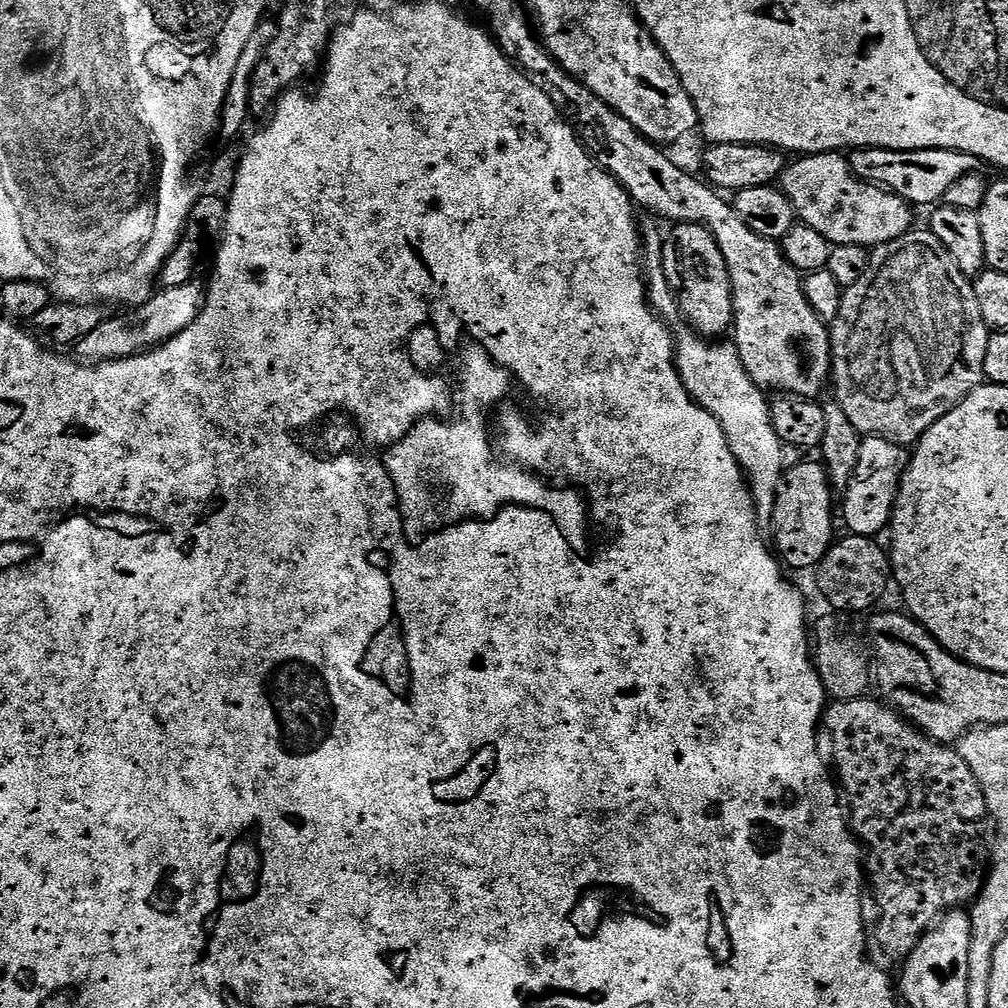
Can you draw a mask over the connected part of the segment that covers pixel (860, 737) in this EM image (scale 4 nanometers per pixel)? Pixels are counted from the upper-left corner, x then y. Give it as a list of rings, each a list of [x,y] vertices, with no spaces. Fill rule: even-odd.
[[[868,699],[838,700],[829,703],[824,713],[822,728],[823,731],[828,731],[828,736],[832,739],[830,760],[834,765],[834,776],[838,781],[839,791],[846,801],[847,819],[850,821],[850,827],[856,839],[860,841],[863,851],[866,853],[866,880],[870,885],[871,903],[872,900],[876,903],[876,925],[873,928],[871,925],[870,928],[871,951],[873,953],[876,951],[877,954],[875,953],[875,955],[881,961],[897,960],[897,962],[903,962],[908,959],[909,954],[914,950],[914,946],[918,946],[920,939],[928,933],[928,929],[945,912],[955,909],[957,906],[971,905],[980,897],[980,891],[984,889],[986,865],[990,859],[986,843],[988,811],[986,810],[986,798],[978,786],[978,778],[974,778],[970,766],[966,766],[966,762],[960,757],[959,751],[955,747],[939,744],[938,741],[925,736],[911,720],[905,720],[899,712],[895,712],[893,708],[888,707],[879,699],[876,699],[877,701]]]

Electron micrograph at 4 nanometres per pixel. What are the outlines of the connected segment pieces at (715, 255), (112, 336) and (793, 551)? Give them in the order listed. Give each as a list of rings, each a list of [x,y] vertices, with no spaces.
[[[677,224],[664,242],[664,273],[680,303],[680,315],[705,338],[720,338],[732,327],[732,287],[718,242],[703,224]]]
[[[199,279],[186,282],[182,286],[164,288],[137,303],[136,309],[129,316],[105,318],[90,334],[76,341],[74,345],[75,359],[91,365],[101,364],[106,360],[120,360],[123,356],[135,356],[136,353],[158,346],[170,337],[176,336],[198,316],[204,306],[205,285]]]
[[[823,463],[791,465],[785,471],[778,486],[770,531],[776,539],[775,551],[787,567],[815,569],[832,547],[832,495],[832,481]]]

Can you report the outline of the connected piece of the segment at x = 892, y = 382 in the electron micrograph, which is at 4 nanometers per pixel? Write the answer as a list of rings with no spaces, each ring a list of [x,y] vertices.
[[[909,230],[904,236],[894,238],[885,244],[877,244],[875,248],[871,249],[866,274],[862,274],[862,278],[858,278],[858,282],[854,282],[854,286],[844,289],[842,306],[830,322],[832,333],[832,375],[830,380],[834,388],[836,384],[835,403],[839,404],[842,414],[846,414],[846,418],[850,418],[850,426],[854,426],[860,431],[861,437],[881,436],[887,440],[893,440],[895,444],[901,446],[915,445],[924,437],[926,430],[930,430],[930,426],[934,426],[934,422],[938,422],[938,418],[942,418],[950,410],[954,410],[954,406],[961,404],[974,389],[985,383],[984,363],[990,335],[988,323],[982,318],[982,310],[978,310],[978,298],[972,289],[973,281],[966,274],[962,274],[962,270],[958,270],[954,258],[950,258],[950,250],[946,250],[946,246],[942,246],[942,242],[938,242],[934,233],[930,230],[916,231]]]

